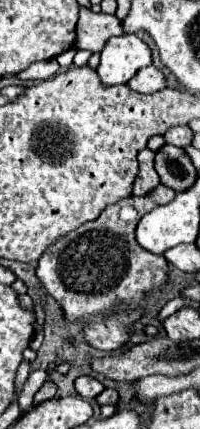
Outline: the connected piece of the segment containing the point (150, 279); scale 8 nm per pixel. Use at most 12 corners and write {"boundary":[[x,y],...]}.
{"boundary":[[175,198],[107,206],[55,240],[37,278],[67,320],[139,304],[167,260],[135,226]]}

